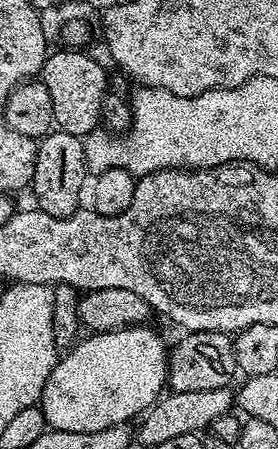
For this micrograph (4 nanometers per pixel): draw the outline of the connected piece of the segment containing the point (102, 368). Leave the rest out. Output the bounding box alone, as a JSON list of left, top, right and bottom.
[42,327,166,433]

